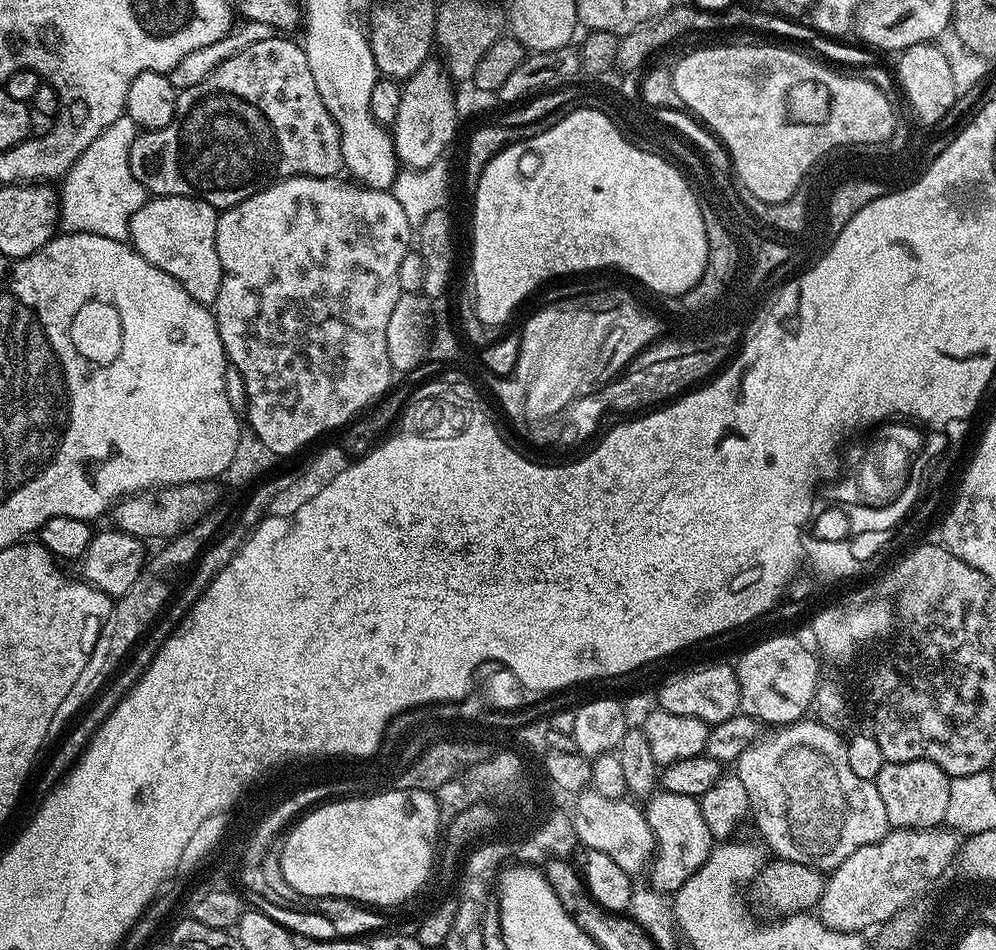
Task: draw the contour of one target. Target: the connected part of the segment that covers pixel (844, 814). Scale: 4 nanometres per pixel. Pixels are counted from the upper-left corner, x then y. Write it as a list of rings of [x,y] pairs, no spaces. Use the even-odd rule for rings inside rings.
[[[816,718],[797,720],[794,724],[786,724],[769,731],[772,733],[768,737],[765,735],[763,738],[753,741],[752,744],[746,746],[746,750],[743,750],[741,756],[734,763],[734,774],[738,778],[742,778],[742,786],[746,786],[751,819],[753,821],[756,819],[756,828],[762,836],[760,838],[771,851],[772,848],[776,851],[775,855],[779,859],[789,860],[790,862],[802,862],[802,866],[810,866],[811,868],[831,870],[837,868],[842,862],[846,862],[846,858],[850,858],[850,854],[854,854],[854,850],[858,850],[862,846],[878,843],[890,831],[890,825],[886,818],[886,805],[882,803],[882,794],[878,794],[873,781],[866,778],[858,778],[858,774],[854,774],[854,770],[850,767],[850,761],[846,758],[848,745],[845,737],[840,737],[836,731],[835,727],[829,726]]]

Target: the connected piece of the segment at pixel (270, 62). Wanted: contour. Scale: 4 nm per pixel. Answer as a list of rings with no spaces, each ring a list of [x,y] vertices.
[[[277,34],[262,42],[254,42],[252,46],[232,58],[220,62],[208,76],[202,78],[197,85],[182,89],[176,93],[176,113],[170,126],[155,130],[141,131],[130,146],[130,170],[134,178],[153,197],[157,196],[196,196],[206,201],[217,210],[233,208],[238,202],[253,196],[261,188],[277,181],[286,180],[290,176],[326,176],[336,178],[344,168],[344,151],[340,141],[340,127],[334,122],[330,110],[326,110],[326,102],[322,102],[322,94],[318,94],[318,86],[314,86],[314,74],[310,74],[310,62],[306,58],[303,47],[292,40],[283,40]]]

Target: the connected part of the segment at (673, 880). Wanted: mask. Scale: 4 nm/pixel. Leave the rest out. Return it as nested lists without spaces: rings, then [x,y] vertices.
[[[660,790],[647,803],[646,815],[656,839],[656,854],[650,865],[650,884],[658,892],[674,894],[703,866],[712,853],[714,841],[706,826],[706,818],[702,818],[697,797]]]

